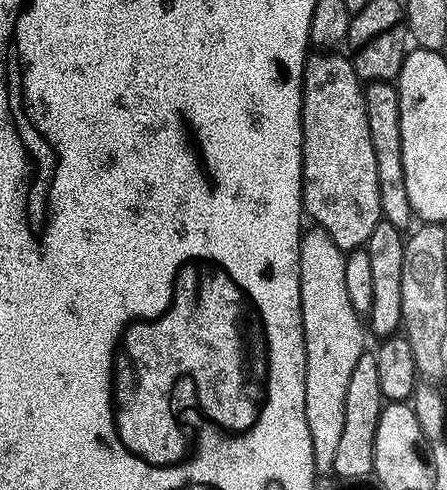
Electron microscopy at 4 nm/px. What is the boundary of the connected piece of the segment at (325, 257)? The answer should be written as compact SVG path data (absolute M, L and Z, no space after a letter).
M316 225L310 228L302 234L299 245L299 297L305 334L305 412L313 438L313 470L329 473L335 465L335 452L343 433L347 385L351 382L355 361L359 361L366 346L366 332L362 318L351 309L347 298L346 252L331 241L323 228Z

